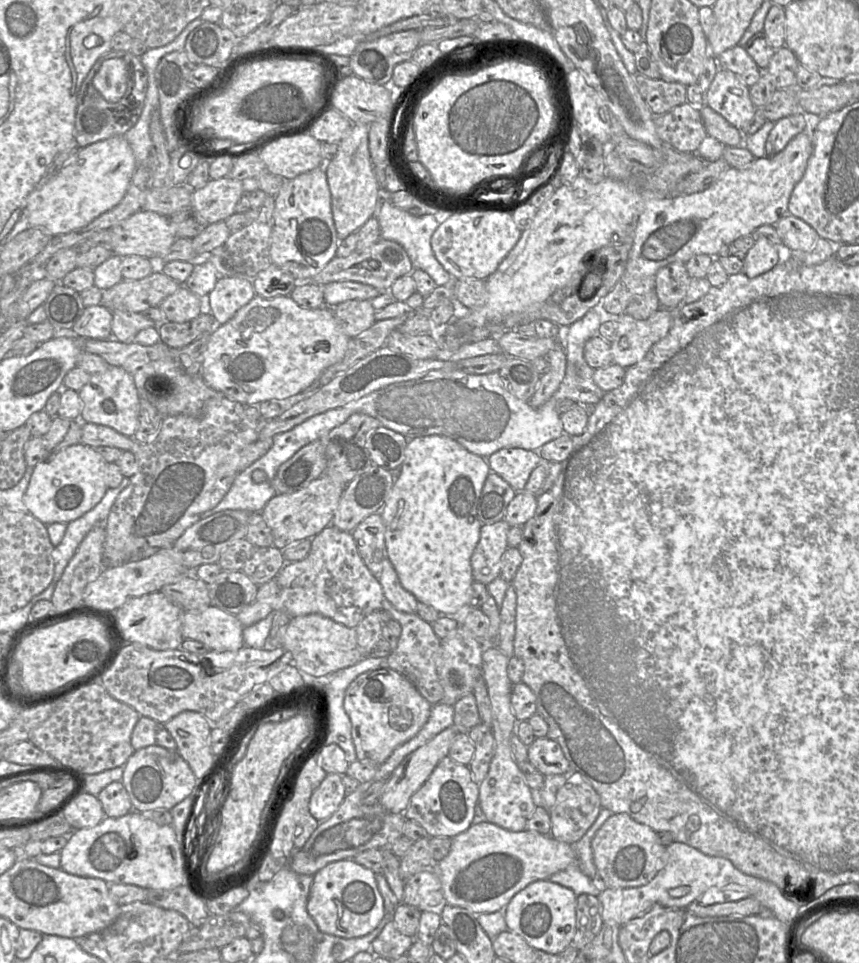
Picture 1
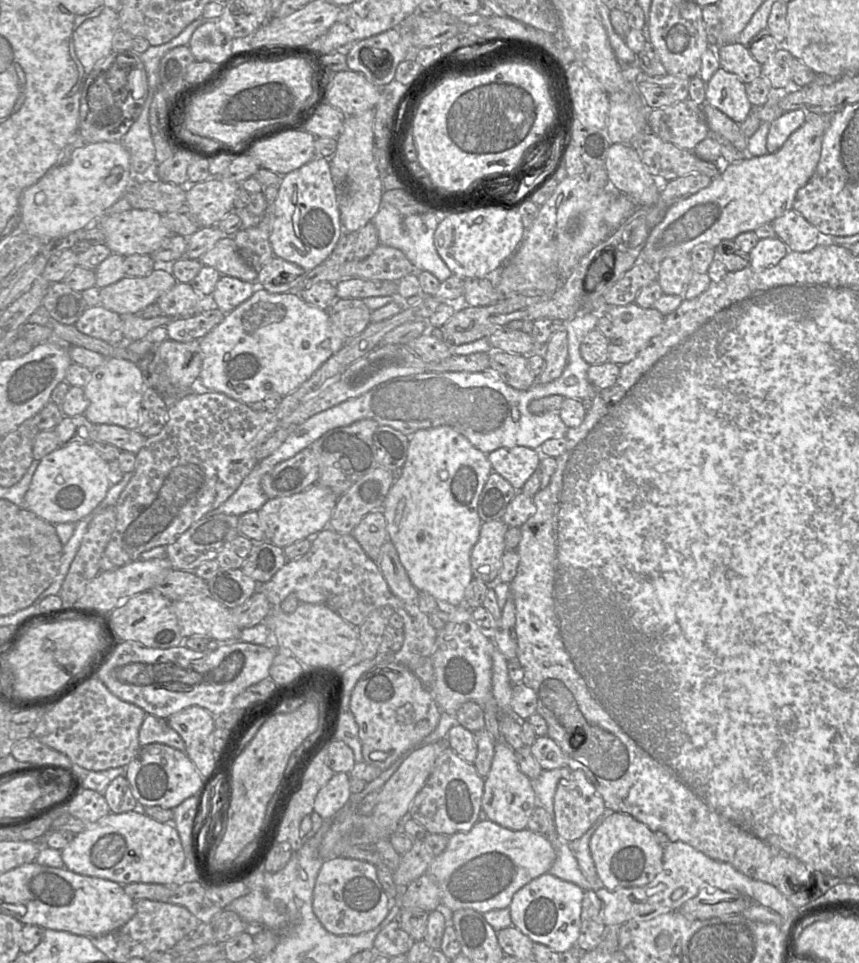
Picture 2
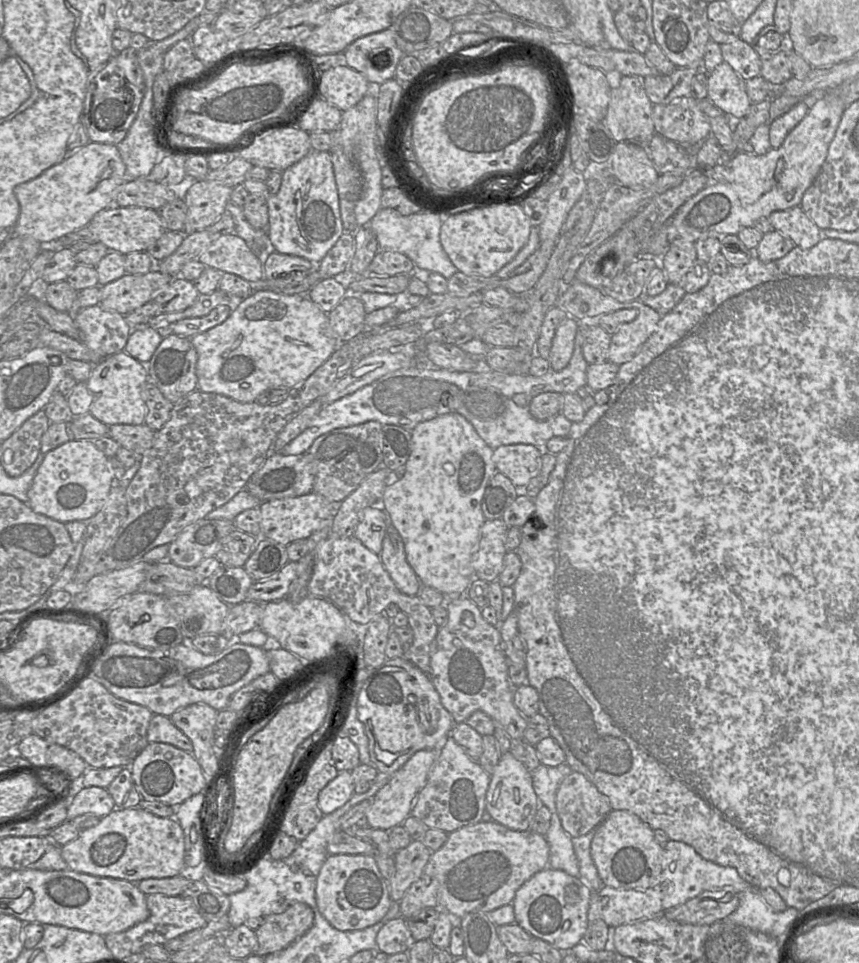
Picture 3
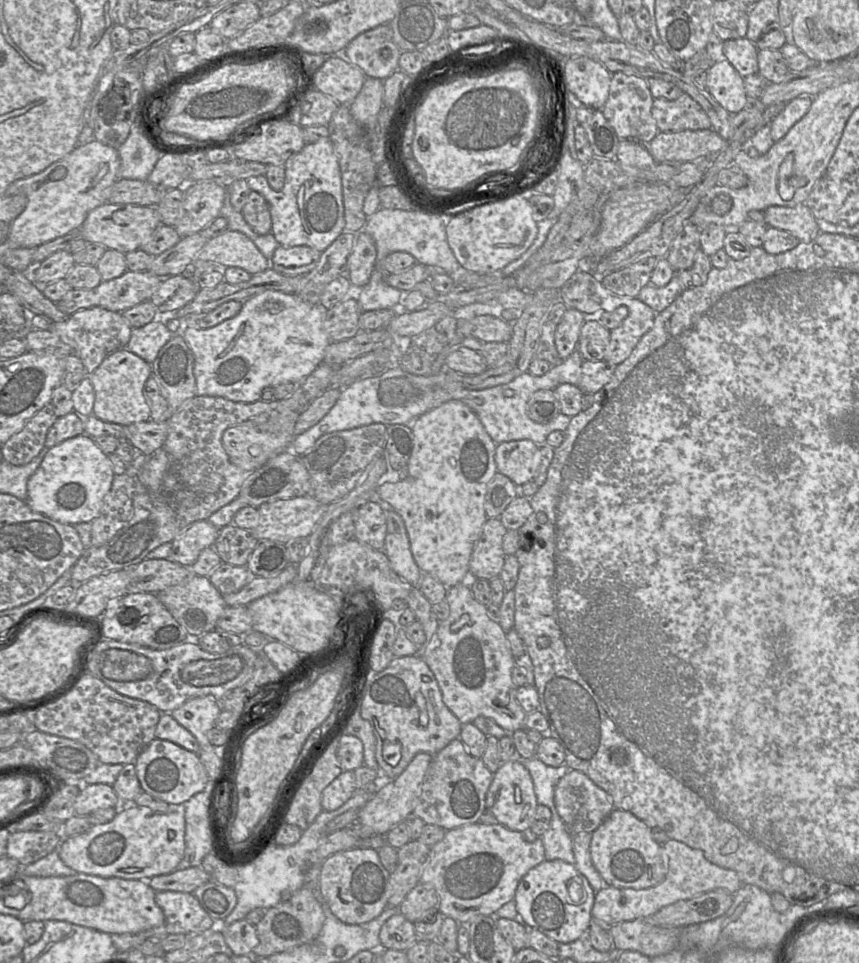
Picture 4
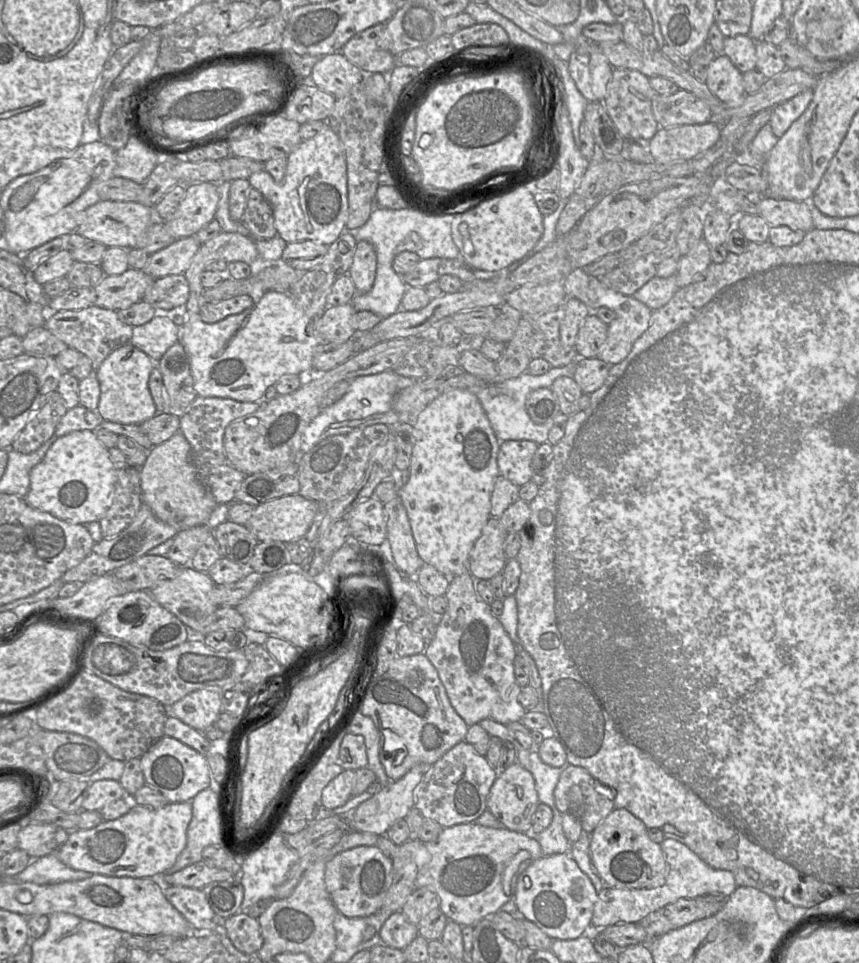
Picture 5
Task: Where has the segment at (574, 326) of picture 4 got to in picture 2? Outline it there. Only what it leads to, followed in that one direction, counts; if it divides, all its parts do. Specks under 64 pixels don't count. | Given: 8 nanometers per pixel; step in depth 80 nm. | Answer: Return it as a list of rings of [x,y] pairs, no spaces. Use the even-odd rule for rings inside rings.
[[[565,329],[553,333],[543,349],[545,369],[538,383],[547,384],[560,377],[568,361],[568,339]]]

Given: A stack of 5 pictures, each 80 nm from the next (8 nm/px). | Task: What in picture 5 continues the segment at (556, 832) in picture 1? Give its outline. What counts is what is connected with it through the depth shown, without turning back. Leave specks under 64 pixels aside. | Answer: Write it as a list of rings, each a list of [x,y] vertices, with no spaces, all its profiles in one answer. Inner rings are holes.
[[[566,764],[563,767],[559,781],[554,791],[555,806],[558,811],[570,813],[581,822],[585,833],[593,830],[612,812],[614,794],[603,790],[603,785],[582,767]]]

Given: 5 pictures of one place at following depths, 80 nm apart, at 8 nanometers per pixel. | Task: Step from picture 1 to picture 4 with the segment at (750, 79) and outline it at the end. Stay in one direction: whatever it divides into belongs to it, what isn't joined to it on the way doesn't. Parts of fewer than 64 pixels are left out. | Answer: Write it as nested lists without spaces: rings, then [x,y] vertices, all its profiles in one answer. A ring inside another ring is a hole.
[[[746,37],[724,41],[723,54],[743,78],[759,72],[758,49]]]

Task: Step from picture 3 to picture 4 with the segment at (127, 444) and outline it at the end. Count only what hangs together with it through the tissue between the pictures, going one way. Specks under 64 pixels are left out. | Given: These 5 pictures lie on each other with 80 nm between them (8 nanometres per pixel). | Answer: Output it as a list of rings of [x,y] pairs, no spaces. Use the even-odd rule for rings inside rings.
[[[151,419],[124,427],[125,440],[146,456],[150,456],[156,450],[162,448],[169,431],[167,421],[155,422]]]

